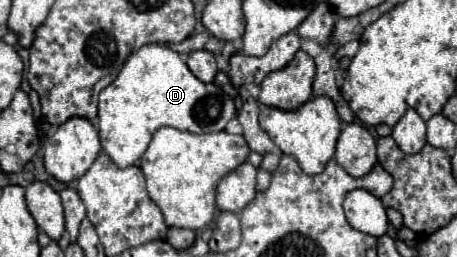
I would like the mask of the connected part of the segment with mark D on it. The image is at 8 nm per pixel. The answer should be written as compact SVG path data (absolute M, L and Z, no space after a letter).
M148 43L140 47L136 53L132 53L124 63L120 75L106 89L100 91L98 114L92 123L98 129L102 149L110 155L110 159L118 167L130 167L144 155L152 135L162 125L190 133L212 133L212 131L224 131L226 123L234 117L236 117L236 107L226 91L218 89L214 83L202 83L200 79L196 79L196 75L188 69L182 57L170 47L160 43Z

